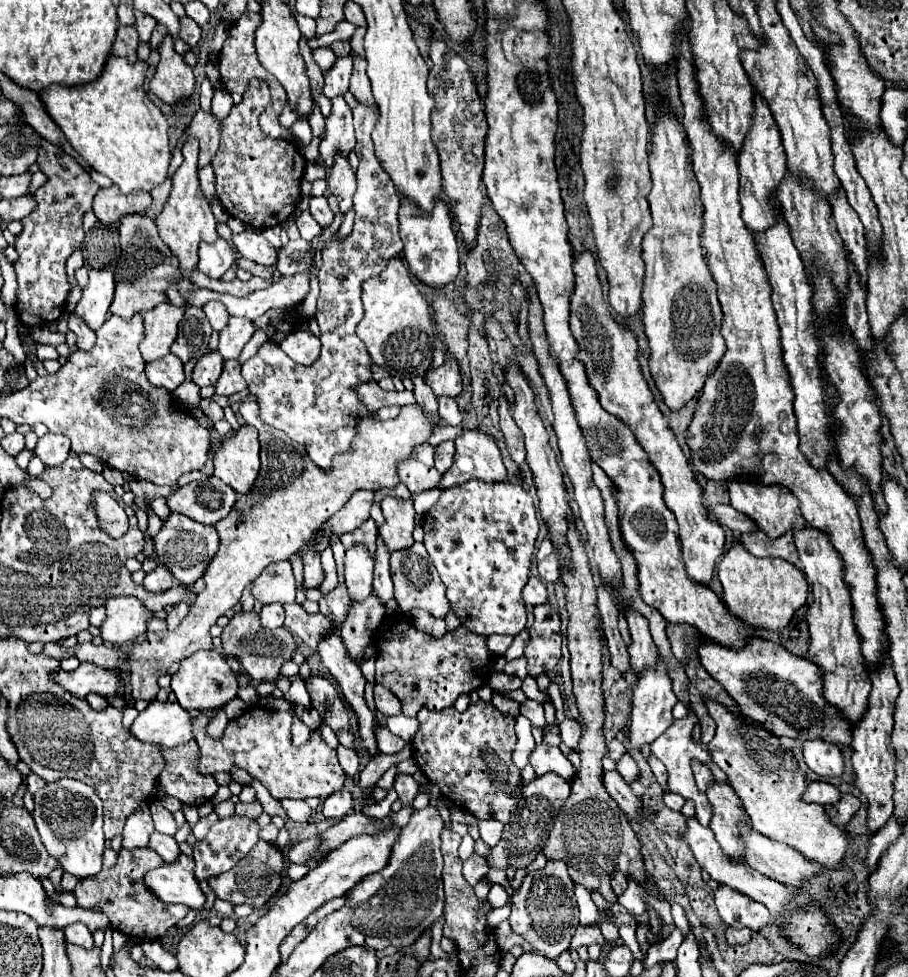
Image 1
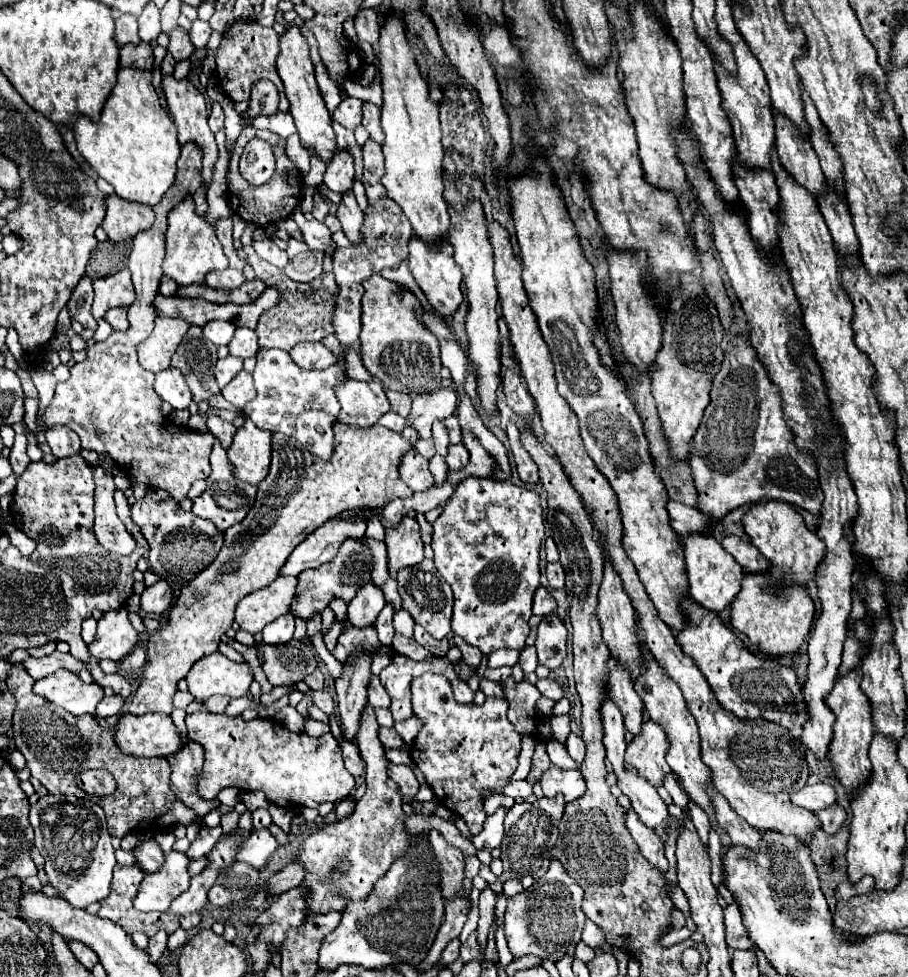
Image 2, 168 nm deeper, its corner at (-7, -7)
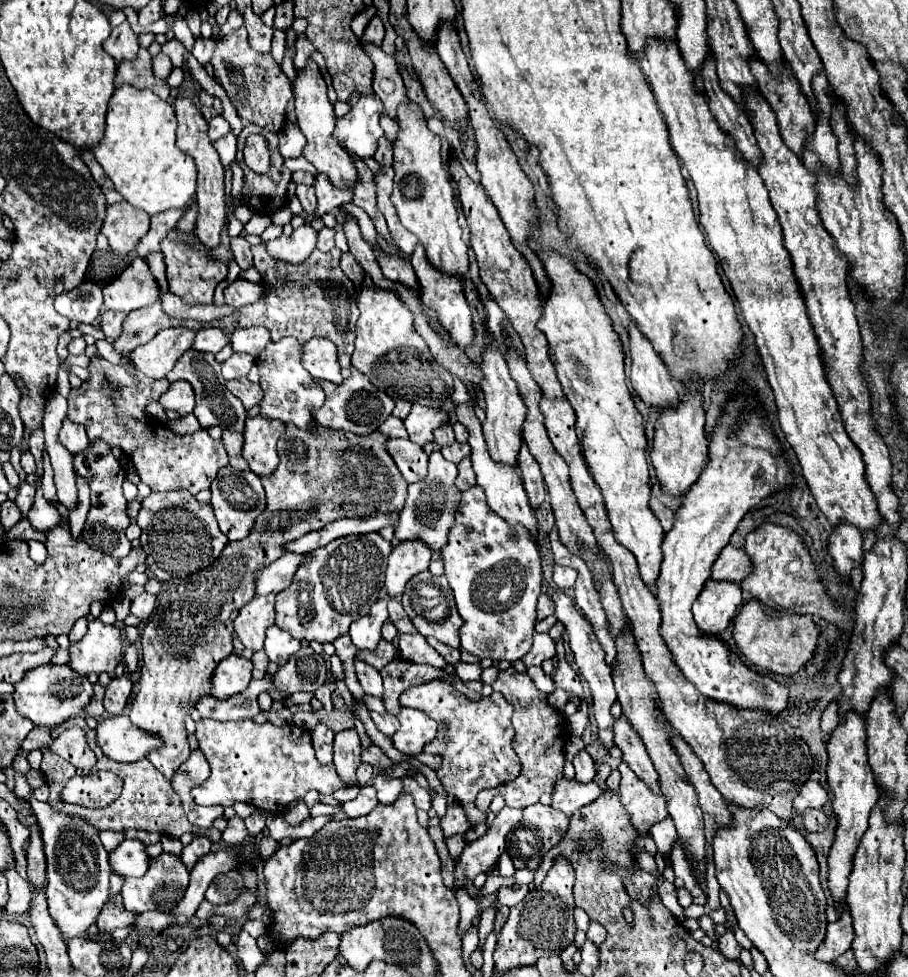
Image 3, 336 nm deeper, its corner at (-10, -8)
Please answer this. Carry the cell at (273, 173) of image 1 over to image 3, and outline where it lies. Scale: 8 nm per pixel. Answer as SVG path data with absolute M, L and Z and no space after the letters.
M241 148L237 152L237 164L245 172L245 182L241 190L241 200L255 214L271 214L285 206L287 202L287 186L291 182L291 170L285 168L283 156L279 148L271 148L271 170L267 174L253 174L241 156Z

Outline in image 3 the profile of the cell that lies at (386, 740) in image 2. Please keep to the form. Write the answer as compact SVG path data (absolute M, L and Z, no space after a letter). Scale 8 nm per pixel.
M371 712L371 718L373 718L373 722L375 722L375 726L385 734L385 736L393 736L397 730L399 730L399 720L395 718L395 716L391 716L391 714L375 714L375 712Z

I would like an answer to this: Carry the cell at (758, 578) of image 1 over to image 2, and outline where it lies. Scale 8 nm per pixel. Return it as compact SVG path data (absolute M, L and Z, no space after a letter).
M748 573L742 579L742 589L730 607L730 621L736 631L750 639L756 651L770 657L784 657L796 653L806 641L814 623L814 603L800 587L790 587L786 593L766 591L766 577Z

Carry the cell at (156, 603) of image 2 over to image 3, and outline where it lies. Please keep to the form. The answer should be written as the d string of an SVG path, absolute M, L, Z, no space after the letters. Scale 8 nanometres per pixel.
M143 592L141 596L137 596L133 602L131 602L131 614L139 616L141 620L147 620L153 610L155 610L155 602L157 602L157 596L155 594L149 594L149 592Z

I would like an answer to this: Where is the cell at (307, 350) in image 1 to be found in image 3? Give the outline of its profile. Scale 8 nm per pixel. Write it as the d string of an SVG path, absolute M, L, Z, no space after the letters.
M313 338L303 346L303 368L319 380L329 380L329 382L343 382L341 376L341 366L337 360L337 346L333 346L325 338Z

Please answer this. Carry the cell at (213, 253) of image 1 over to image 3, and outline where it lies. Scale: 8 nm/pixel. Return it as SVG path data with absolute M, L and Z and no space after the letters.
M237 278L233 282L229 282L225 288L223 288L223 294L225 294L225 302L229 306L235 306L235 308L241 308L245 304L251 304L255 300L259 300L259 294L261 294L261 286L259 284L253 284L253 282L247 282L243 278Z

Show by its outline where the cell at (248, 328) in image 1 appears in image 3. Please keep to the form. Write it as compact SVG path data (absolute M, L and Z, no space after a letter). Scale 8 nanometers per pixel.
M237 328L231 336L231 346L235 352L251 354L253 358L269 344L269 330L267 328Z

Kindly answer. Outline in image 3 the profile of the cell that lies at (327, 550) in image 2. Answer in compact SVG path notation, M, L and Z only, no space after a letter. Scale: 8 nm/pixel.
M291 552L283 554L283 558L275 560L271 566L267 566L267 570L263 570L263 574L259 574L257 594L285 590L291 584L293 574L297 572L297 568L301 566L301 562L305 558L307 558L307 554L291 554Z

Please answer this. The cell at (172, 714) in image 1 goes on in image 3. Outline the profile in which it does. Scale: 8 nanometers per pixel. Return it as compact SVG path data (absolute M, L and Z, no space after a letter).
M125 714L101 720L97 726L97 738L103 752L117 762L141 760L151 750L163 746L163 740L157 734L147 734L137 728Z

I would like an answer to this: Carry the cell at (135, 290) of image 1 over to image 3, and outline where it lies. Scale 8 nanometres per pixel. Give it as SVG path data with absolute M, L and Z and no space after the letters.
M107 310L107 312L103 314L101 326L103 326L103 332L105 332L105 336L107 336L109 342L117 340L117 338L123 334L123 320L125 320L125 316L123 316L121 312L111 312L111 310Z

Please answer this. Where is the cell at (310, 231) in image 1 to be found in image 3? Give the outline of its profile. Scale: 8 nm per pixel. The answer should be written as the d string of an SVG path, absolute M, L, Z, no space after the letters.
M323 228L321 232L319 232L319 236L317 236L317 248L321 250L321 252L331 252L333 248L335 248L335 242L333 242L333 230L331 228Z

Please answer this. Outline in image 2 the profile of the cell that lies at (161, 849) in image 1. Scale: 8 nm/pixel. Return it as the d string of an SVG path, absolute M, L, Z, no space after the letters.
M154 839L142 841L134 849L134 857L136 857L136 865L144 869L144 873L154 873L164 863L164 853Z

